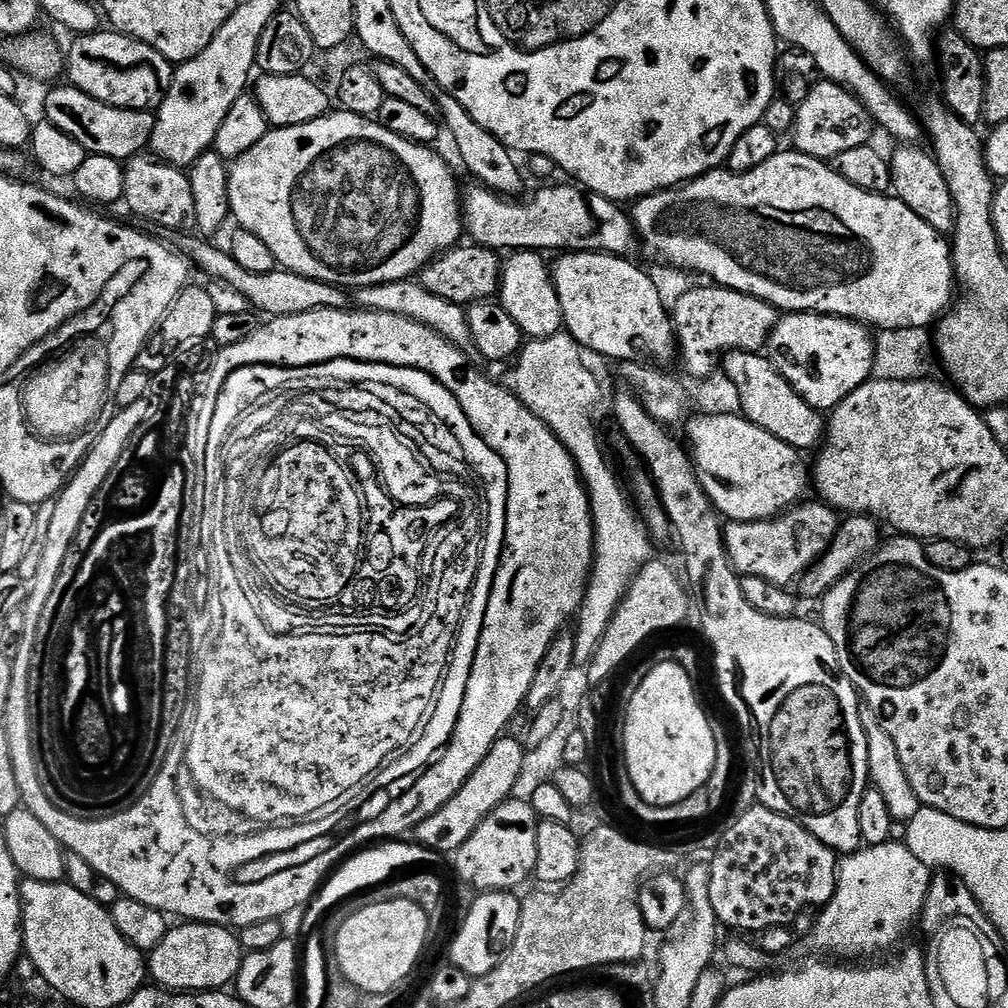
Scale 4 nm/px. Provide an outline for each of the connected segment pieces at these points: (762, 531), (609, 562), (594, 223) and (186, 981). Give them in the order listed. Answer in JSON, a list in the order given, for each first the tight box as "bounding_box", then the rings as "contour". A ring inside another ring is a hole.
[{"bounding_box":[723,502,838,586],"contour":[[[801,502],[771,520],[733,520],[723,525],[724,549],[741,577],[757,576],[770,584],[788,586],[823,556],[836,536],[838,512],[823,502],[808,503]]]},{"bounding_box":[506,330,646,666],"contour":[[[564,330],[541,340],[529,339],[519,349],[520,357],[517,358],[508,380],[506,379],[506,387],[535,416],[542,418],[542,422],[546,422],[546,426],[550,426],[552,433],[564,443],[588,490],[592,506],[592,527],[596,529],[596,550],[588,590],[584,594],[584,601],[575,621],[577,624],[574,626],[576,641],[573,656],[577,665],[588,666],[592,664],[596,648],[602,642],[604,631],[625,593],[622,584],[620,588],[620,540],[644,540],[646,529],[639,519],[636,521],[636,516],[620,489],[620,480],[604,457],[604,448],[600,445],[600,436],[596,433],[595,422],[592,421],[592,415],[600,404],[602,384],[582,366],[580,351],[581,347],[576,339]],[[544,364],[564,364],[564,380],[547,380],[544,377]]]},{"bounding_box":[462,182,638,257],"contour":[[[479,182],[473,183],[473,188],[465,187],[462,192],[462,215],[467,235],[472,235],[471,239],[482,248],[531,250],[539,253],[543,253],[544,248],[564,248],[560,250],[606,252],[609,256],[631,257],[631,252],[638,248],[638,237],[631,215],[625,209],[623,212],[620,209],[623,207],[615,200],[608,200],[596,192],[568,184],[560,184],[557,188],[544,188],[541,192],[534,193],[529,200],[500,196]]]},{"bounding_box":[146,921,244,991],"contour":[[[187,921],[180,928],[168,930],[166,938],[149,953],[146,968],[149,977],[154,978],[153,983],[168,991],[219,991],[229,987],[235,981],[238,970],[241,969],[243,957],[244,951],[240,939],[233,929],[223,927],[221,924]]]}]

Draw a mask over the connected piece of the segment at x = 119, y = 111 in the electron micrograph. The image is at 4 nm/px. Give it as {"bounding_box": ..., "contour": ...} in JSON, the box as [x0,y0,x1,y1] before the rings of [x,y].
{"bounding_box":[43,86,156,162],"contour":[[[71,86],[56,88],[44,100],[43,119],[58,126],[62,134],[70,134],[93,156],[109,156],[121,162],[127,162],[139,156],[152,143],[156,117],[151,111],[139,112],[133,108],[115,108],[106,102],[90,98],[82,90]]]}

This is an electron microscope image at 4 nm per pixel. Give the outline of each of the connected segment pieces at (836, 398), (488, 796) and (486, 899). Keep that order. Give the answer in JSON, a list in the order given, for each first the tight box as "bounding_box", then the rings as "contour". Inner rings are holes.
[{"bounding_box":[766,312,876,410],"contour":[[[793,312],[781,315],[768,335],[766,355],[811,408],[831,410],[873,375],[876,345],[873,333],[854,320]]]},{"bounding_box":[414,739,526,854],"contour":[[[508,739],[497,740],[495,746],[490,750],[490,754],[486,754],[486,758],[482,758],[478,770],[474,770],[474,774],[470,774],[470,778],[466,778],[462,790],[458,790],[458,794],[454,794],[454,798],[450,798],[450,802],[446,802],[446,806],[442,806],[442,810],[430,814],[430,818],[426,818],[416,825],[414,836],[417,836],[415,839],[423,847],[437,854],[456,853],[464,845],[466,838],[470,838],[470,834],[474,834],[474,830],[478,830],[482,818],[486,818],[486,814],[490,814],[499,804],[511,797],[522,771],[526,748],[521,741],[520,745],[518,741]]]},{"bounding_box":[451,892,521,978],"contour":[[[485,892],[477,895],[472,909],[464,916],[460,933],[452,940],[451,967],[462,971],[474,970],[474,978],[484,976],[500,964],[512,948],[517,937],[518,922],[521,918],[521,899],[511,892]]]}]

